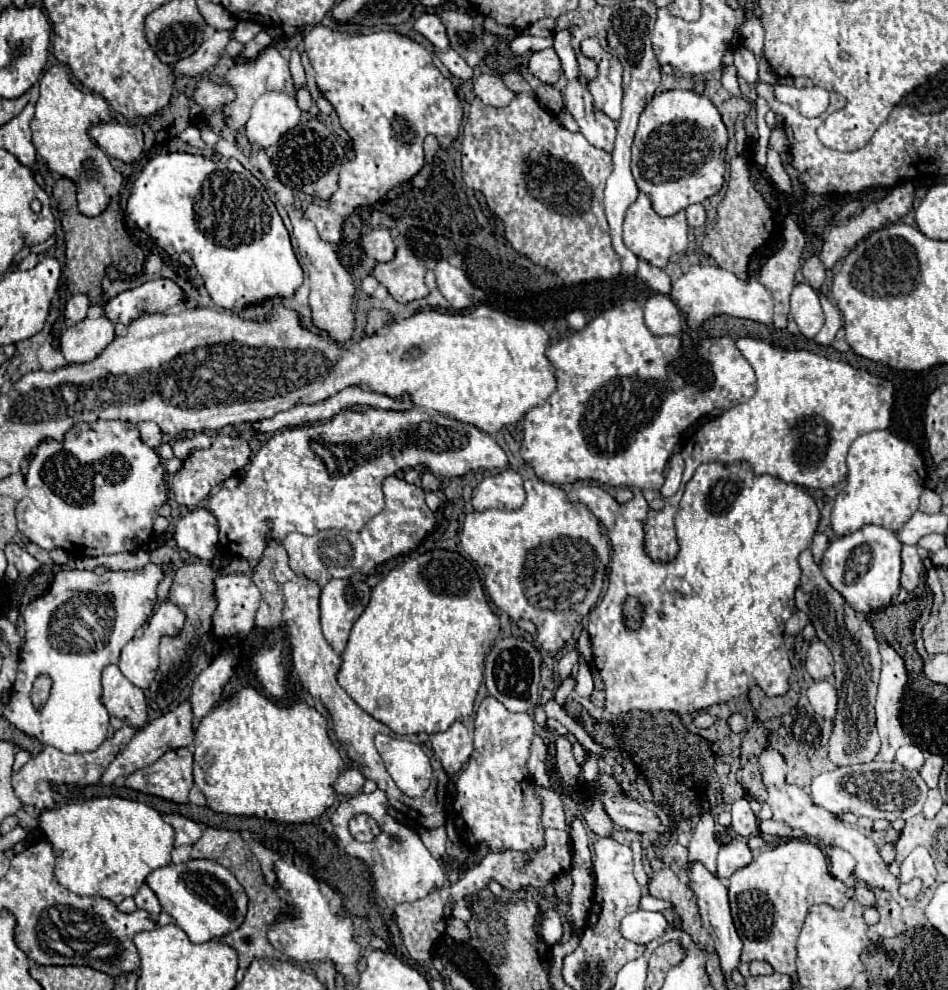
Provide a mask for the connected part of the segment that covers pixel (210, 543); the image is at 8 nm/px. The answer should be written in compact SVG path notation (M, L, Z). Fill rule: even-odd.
M192 510L174 530L174 540L180 550L186 550L202 560L212 560L218 552L218 524L208 510Z

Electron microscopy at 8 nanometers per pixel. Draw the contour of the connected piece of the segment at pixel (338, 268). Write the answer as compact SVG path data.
M254 148L254 162L260 170L260 174L264 176L266 180L266 186L276 194L278 202L284 206L284 210L288 212L290 216L290 222L292 222L292 234L298 242L298 252L303 261L303 271L304 271L304 280L305 277L310 281L304 281L300 288L296 291L293 296L293 300L296 304L300 306L308 306L308 297L310 292L310 308L312 308L312 320L318 328L326 330L330 334L332 340L336 340L338 344L344 344L350 334L352 334L352 328L354 328L354 314L350 312L352 306L354 306L354 284L352 284L352 274L348 270L344 270L344 266L340 264L336 252L332 250L332 246L322 240L318 236L318 230L314 226L314 222L310 222L304 212L296 206L296 198L292 194L292 190L282 184L278 180L278 174L276 174L276 168L272 166L268 154L264 148Z

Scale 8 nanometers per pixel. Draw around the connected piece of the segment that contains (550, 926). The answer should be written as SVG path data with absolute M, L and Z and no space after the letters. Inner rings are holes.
M548 908L542 912L542 922L540 922L540 936L544 942L548 942L548 946L554 946L560 936L562 936L562 922L560 916L554 908Z

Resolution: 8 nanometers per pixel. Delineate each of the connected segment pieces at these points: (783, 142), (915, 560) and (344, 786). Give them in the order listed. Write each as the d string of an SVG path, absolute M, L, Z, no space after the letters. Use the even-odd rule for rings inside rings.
M772 128L772 132L770 132L770 148L774 148L776 152L784 152L788 148L788 138L786 138L782 128Z
M904 546L902 548L902 586L912 592L920 582L922 572L922 558L916 550L916 546Z
M350 768L350 770L346 770L346 772L338 778L338 782L334 784L334 788L336 788L338 794L354 796L354 794L358 794L358 792L362 790L364 782L366 782L364 774L362 774L360 770L356 770L356 768Z

